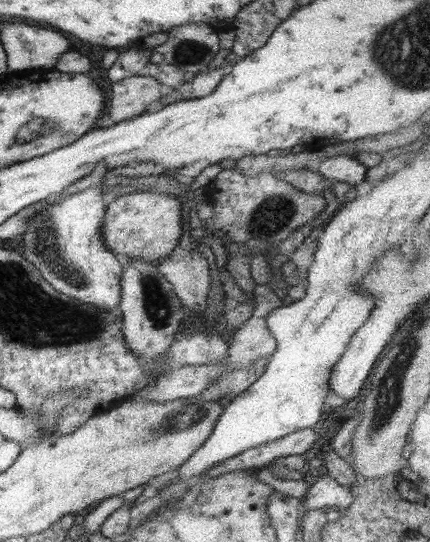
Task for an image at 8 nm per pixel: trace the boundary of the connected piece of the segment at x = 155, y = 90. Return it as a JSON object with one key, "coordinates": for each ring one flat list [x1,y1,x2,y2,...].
{"coordinates":[[132,76,126,79,112,82,112,89,110,89,110,105,108,105,108,115,114,119,114,121,124,121,124,119,130,119,130,117,136,117,136,115,142,115,144,111,148,111,148,107,154,101,160,101,162,99,162,93,160,89,162,83,158,79,150,76]]}

